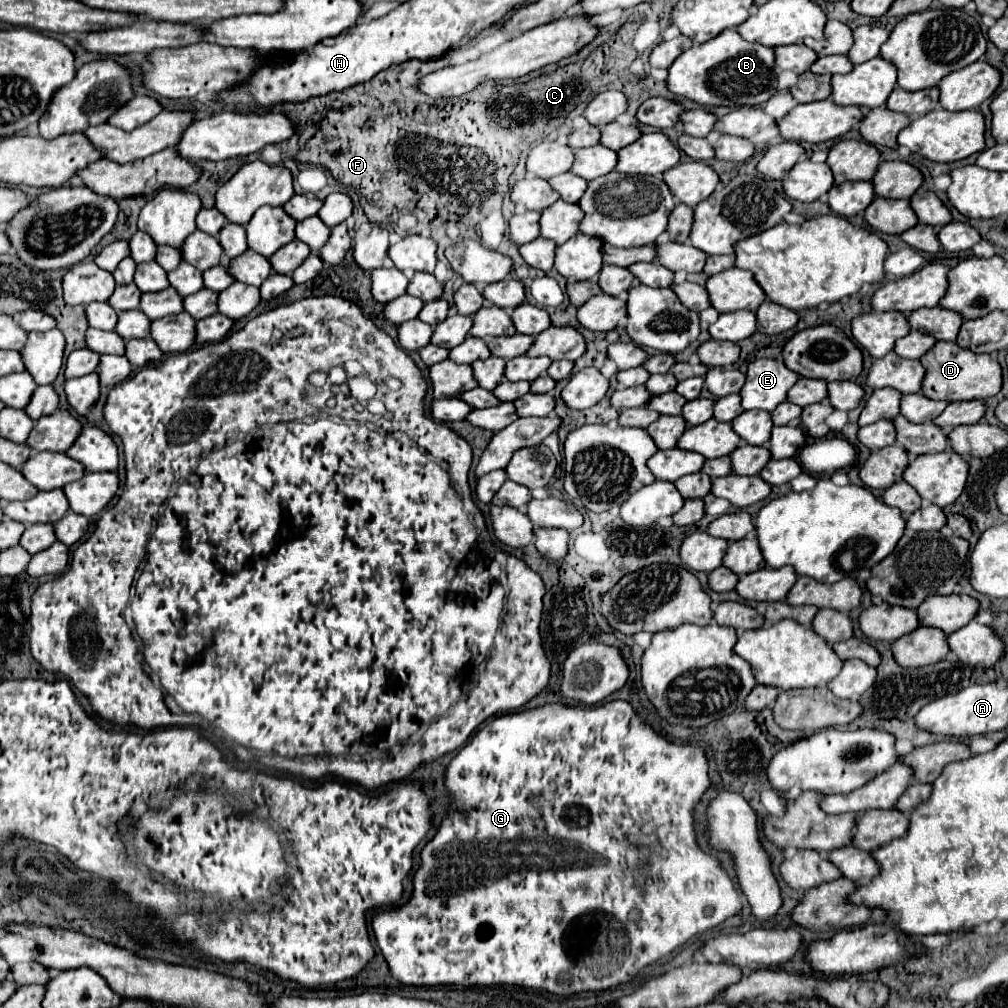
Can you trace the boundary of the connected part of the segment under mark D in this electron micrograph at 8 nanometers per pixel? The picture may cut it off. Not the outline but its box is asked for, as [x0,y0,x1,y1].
[921,341,1001,401]

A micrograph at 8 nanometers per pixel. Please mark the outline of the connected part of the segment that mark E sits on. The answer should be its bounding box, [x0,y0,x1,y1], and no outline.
[741,356,799,411]

